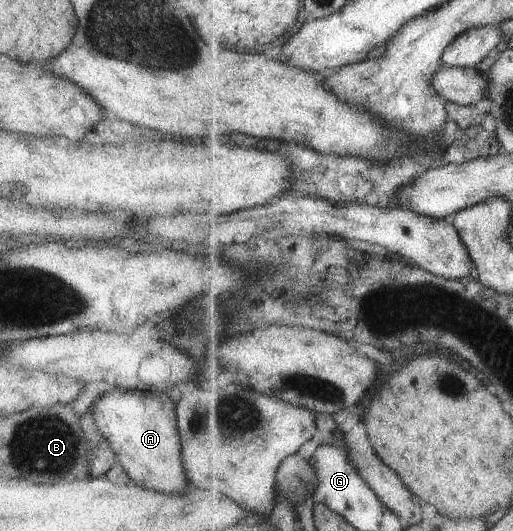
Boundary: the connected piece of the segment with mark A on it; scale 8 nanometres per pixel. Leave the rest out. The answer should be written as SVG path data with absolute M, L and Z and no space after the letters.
M114 387L113 392L103 394L90 408L97 430L109 442L129 478L145 490L183 492L187 486L181 468L181 438L175 407L173 400L162 392Z

